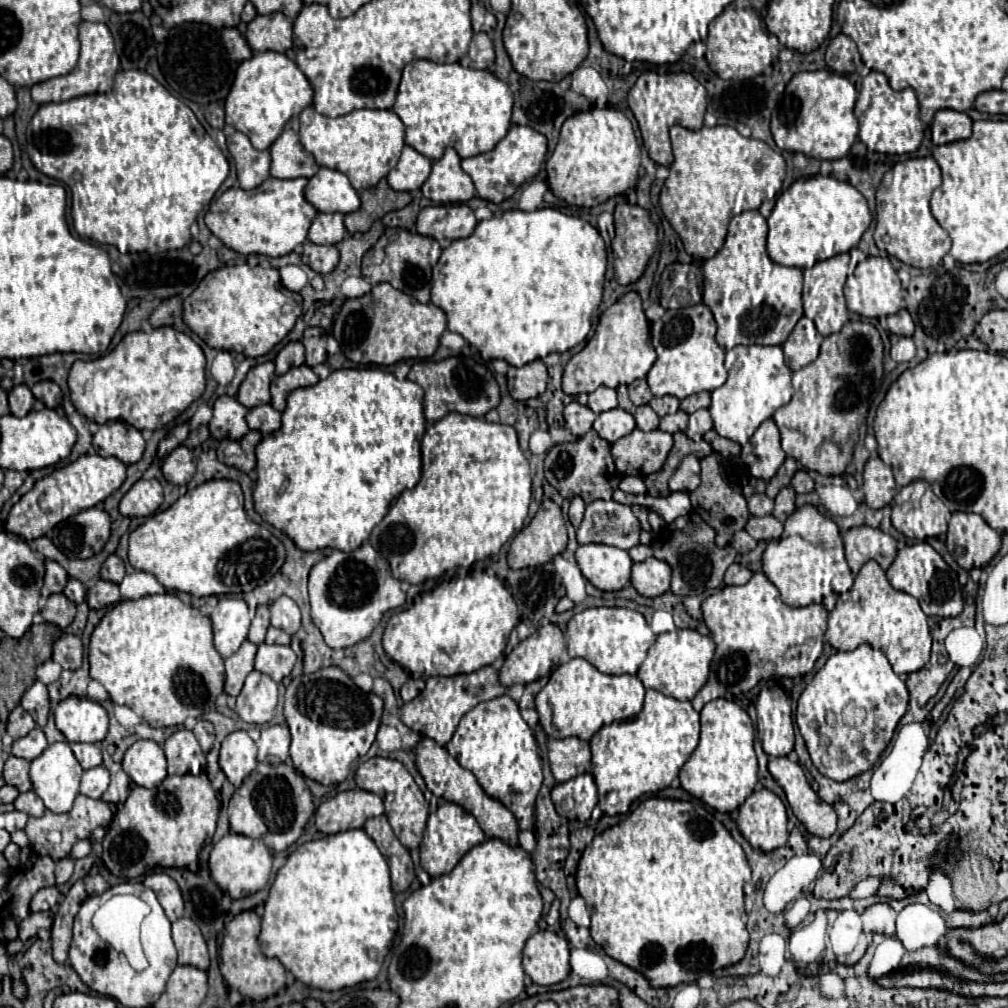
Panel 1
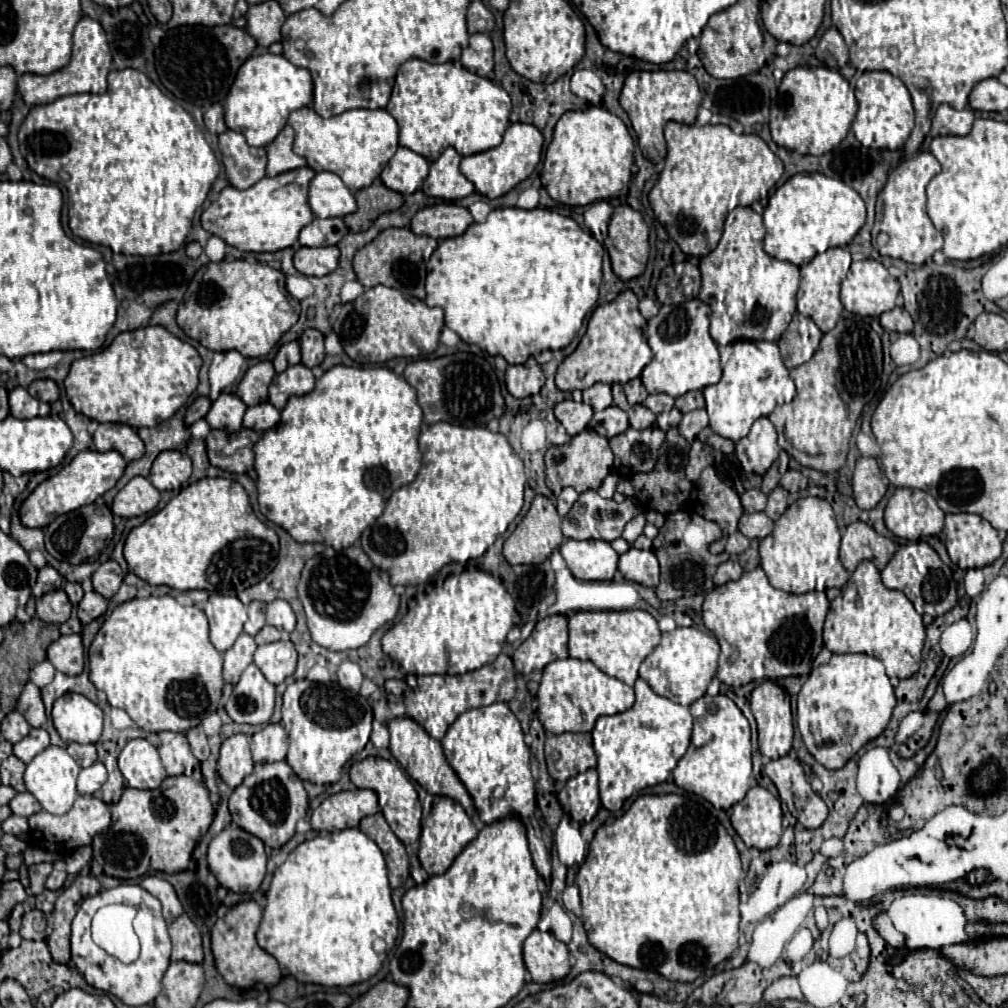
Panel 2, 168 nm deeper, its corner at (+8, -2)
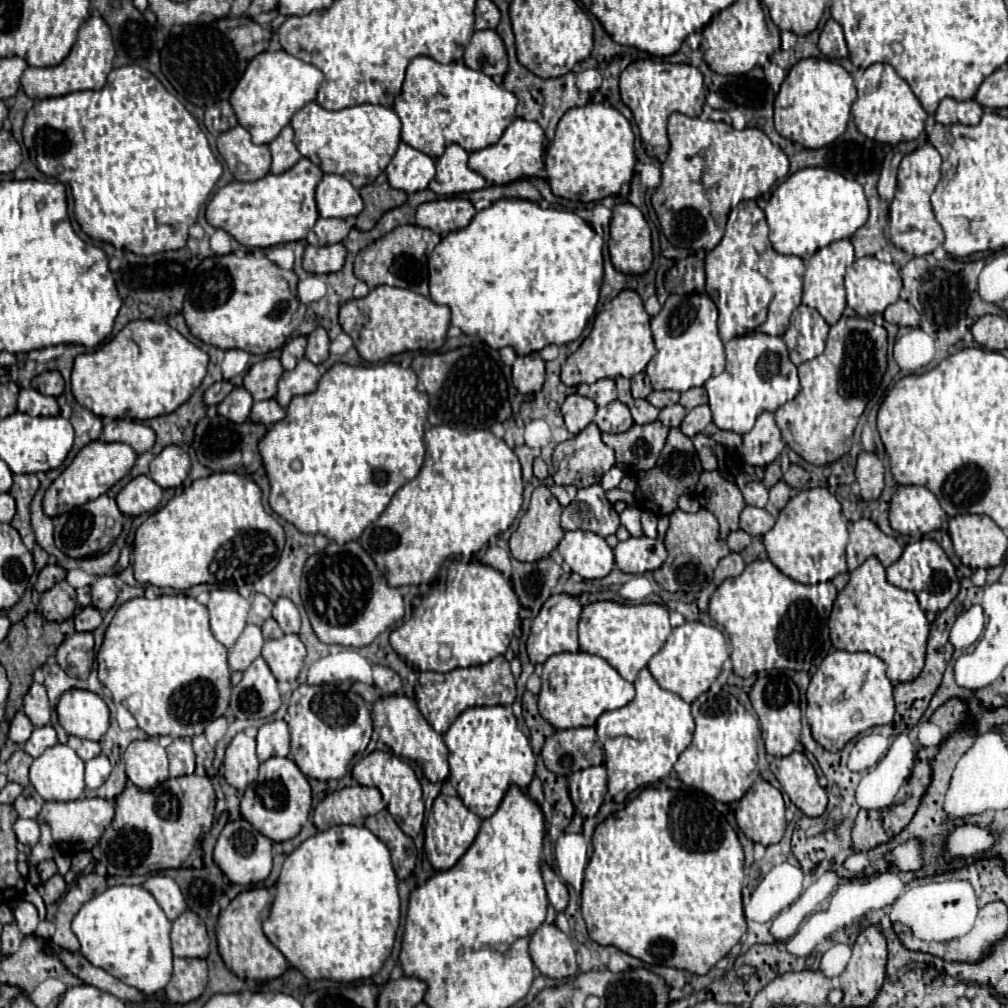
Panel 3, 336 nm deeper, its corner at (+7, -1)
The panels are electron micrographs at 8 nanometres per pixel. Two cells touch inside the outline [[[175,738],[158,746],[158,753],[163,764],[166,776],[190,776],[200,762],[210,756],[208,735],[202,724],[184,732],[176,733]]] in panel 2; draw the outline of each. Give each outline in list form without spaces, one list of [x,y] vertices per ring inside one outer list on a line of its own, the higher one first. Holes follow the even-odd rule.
[[[202,724],[187,730],[185,734],[195,758],[200,762],[206,761],[210,756],[210,744],[208,743],[208,735],[205,733]]]
[[[184,732],[176,733],[175,738],[158,746],[158,753],[163,764],[166,776],[187,775],[190,776],[200,761],[193,755],[191,746]]]

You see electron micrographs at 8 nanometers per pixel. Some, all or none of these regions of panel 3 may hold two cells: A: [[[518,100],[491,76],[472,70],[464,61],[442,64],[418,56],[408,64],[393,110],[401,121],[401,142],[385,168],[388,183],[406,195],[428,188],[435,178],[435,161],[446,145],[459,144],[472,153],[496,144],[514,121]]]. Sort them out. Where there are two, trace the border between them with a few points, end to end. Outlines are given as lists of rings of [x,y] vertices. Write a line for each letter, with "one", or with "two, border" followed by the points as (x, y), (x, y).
A: two, border (401, 141), (405, 141), (409, 145), (423, 151), (435, 160)

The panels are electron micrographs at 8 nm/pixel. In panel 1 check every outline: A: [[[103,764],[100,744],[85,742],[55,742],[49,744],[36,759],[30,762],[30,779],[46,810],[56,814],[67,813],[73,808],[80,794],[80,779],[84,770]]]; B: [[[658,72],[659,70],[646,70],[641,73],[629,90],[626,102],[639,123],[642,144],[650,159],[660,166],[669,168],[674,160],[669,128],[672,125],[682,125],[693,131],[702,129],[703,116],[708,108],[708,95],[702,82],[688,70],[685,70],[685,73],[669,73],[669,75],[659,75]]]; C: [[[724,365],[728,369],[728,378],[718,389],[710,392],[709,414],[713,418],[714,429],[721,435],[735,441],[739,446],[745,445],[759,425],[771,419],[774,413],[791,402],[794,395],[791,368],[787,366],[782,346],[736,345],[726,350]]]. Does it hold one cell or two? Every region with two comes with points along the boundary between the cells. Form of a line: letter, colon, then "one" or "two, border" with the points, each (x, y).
A: two, border (69, 742), (68, 746), (83, 770)
B: one
C: one

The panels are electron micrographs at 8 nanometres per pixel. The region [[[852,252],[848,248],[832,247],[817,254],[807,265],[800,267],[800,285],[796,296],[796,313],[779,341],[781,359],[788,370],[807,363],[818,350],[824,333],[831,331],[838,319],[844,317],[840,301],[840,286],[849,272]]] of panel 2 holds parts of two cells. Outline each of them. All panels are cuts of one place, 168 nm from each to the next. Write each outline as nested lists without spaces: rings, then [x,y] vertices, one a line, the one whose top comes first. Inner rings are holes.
[[[832,247],[817,254],[807,265],[800,267],[800,285],[796,296],[796,312],[809,317],[823,333],[831,331],[838,319],[844,317],[840,301],[840,286],[849,272],[852,252],[848,248]]]
[[[796,312],[787,330],[776,341],[785,367],[792,370],[807,363],[818,350],[823,335],[813,320]]]

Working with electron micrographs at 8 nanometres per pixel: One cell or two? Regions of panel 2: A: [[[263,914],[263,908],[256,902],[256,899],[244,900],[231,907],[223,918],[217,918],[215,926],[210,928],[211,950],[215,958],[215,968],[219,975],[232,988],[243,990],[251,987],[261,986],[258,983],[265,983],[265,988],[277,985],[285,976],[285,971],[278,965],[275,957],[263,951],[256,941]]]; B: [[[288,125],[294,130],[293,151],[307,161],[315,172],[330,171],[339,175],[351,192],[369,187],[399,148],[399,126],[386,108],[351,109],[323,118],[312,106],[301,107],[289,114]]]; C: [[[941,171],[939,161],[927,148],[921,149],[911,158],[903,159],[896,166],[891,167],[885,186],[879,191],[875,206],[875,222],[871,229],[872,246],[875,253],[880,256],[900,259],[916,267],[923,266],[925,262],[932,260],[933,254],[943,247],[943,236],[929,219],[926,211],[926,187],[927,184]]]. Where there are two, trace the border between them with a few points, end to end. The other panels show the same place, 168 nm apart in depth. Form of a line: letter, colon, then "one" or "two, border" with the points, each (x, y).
A: one
B: one
C: one

